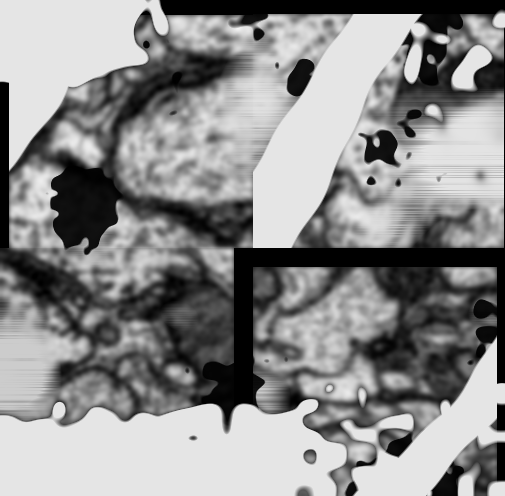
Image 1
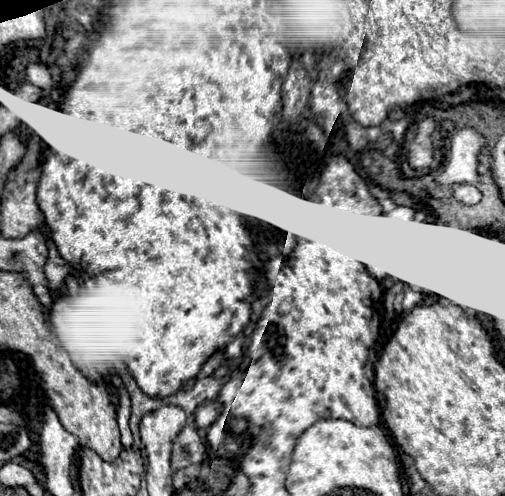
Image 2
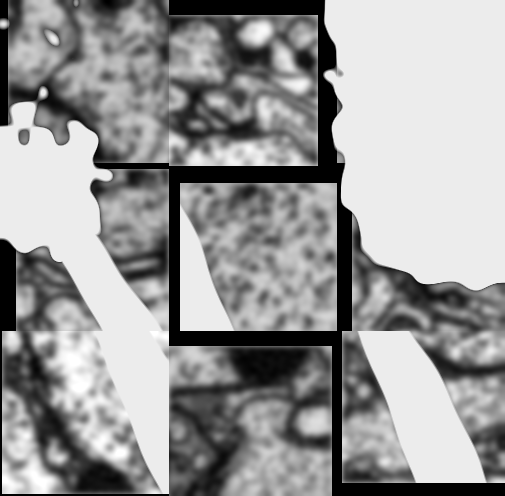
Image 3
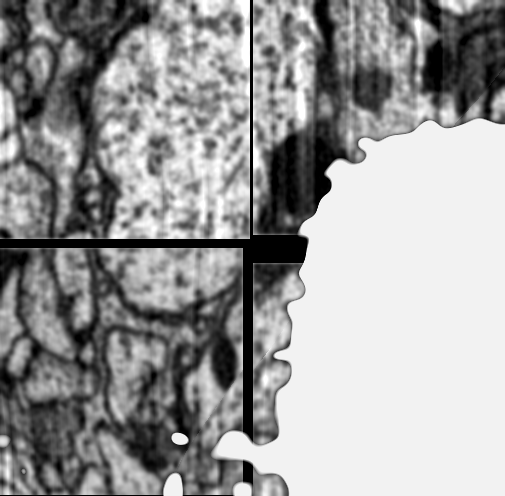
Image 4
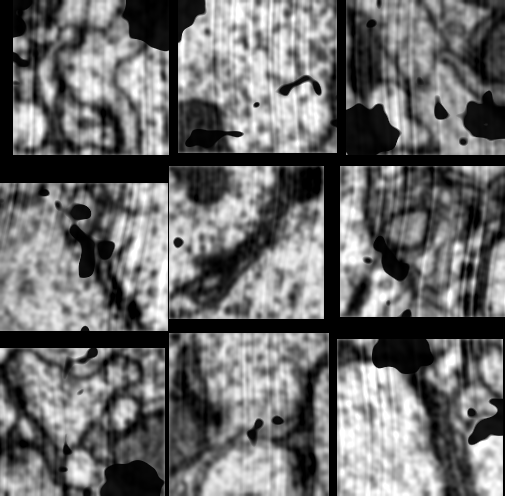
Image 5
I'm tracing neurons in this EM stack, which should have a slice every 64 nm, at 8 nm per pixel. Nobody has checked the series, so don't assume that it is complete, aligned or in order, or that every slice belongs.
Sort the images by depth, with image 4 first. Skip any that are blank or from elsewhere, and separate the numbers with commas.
4, 2, 3, 5, 1

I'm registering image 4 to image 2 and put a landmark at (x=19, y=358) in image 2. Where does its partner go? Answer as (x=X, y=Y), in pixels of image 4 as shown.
(x=3, y=254)

